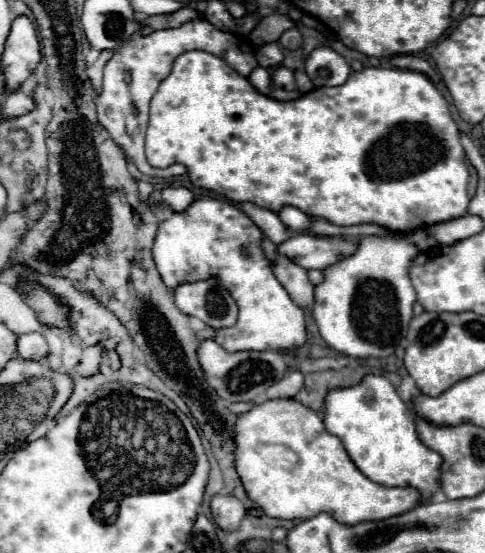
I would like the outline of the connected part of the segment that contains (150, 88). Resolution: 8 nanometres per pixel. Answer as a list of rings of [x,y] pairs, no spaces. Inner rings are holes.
[[[206,19],[188,21],[176,29],[154,31],[152,35],[146,35],[146,37],[132,35],[132,39],[124,41],[122,47],[116,51],[116,55],[104,67],[104,83],[102,83],[102,91],[98,95],[98,105],[96,105],[98,121],[110,133],[110,137],[122,147],[122,151],[130,159],[134,159],[136,167],[144,175],[174,177],[174,175],[186,173],[184,165],[170,165],[166,169],[156,169],[156,167],[148,165],[148,161],[144,157],[144,133],[146,133],[146,125],[148,125],[146,123],[148,105],[150,105],[152,95],[158,91],[158,85],[170,75],[174,59],[178,55],[182,55],[186,51],[194,51],[194,49],[200,49],[200,51],[206,51],[206,53],[212,53],[220,59],[224,59],[234,71],[238,71],[244,77],[248,77],[258,67],[254,49],[246,39],[220,31]]]

